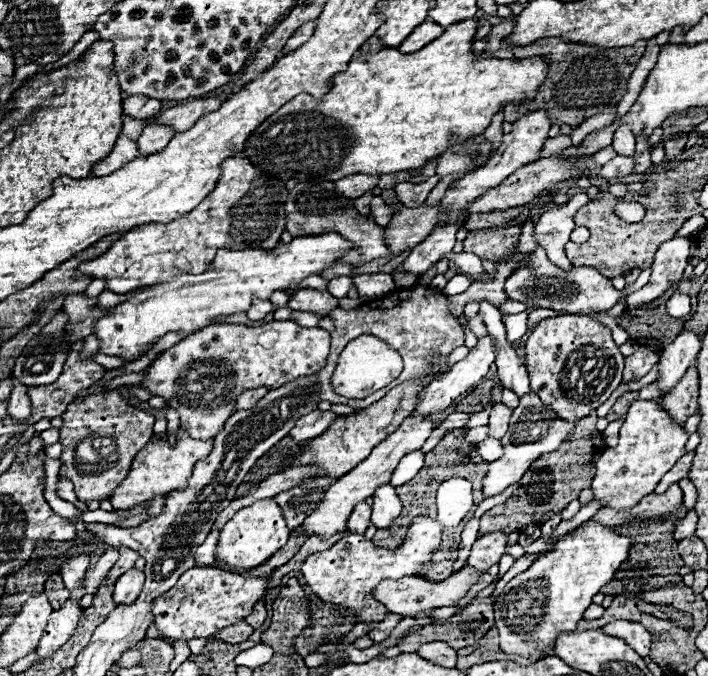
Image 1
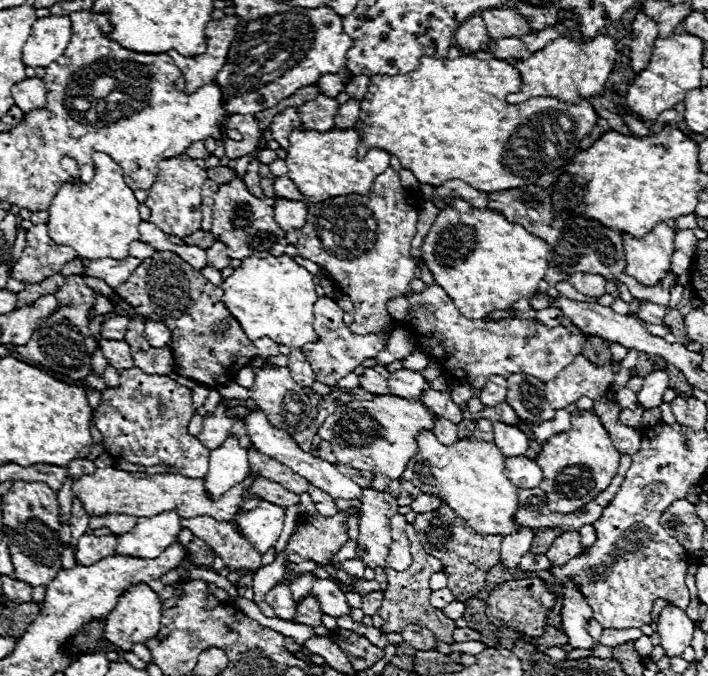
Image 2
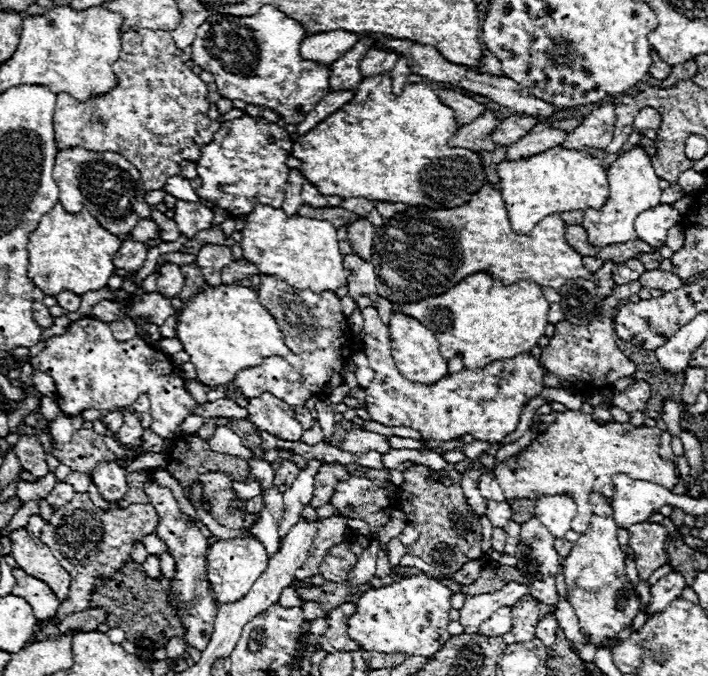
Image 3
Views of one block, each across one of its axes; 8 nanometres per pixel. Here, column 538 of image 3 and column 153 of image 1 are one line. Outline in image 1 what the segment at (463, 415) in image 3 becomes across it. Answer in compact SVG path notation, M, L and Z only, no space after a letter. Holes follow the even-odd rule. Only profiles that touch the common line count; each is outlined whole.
M272 320L264 326L252 328L246 324L210 324L202 332L194 332L182 342L168 348L160 358L156 358L144 380L144 388L154 396L164 396L170 408L176 408L180 414L180 424L186 424L190 436L198 440L210 440L216 432L222 430L222 424L228 420L234 408L234 400L250 388L268 388L276 390L284 384L320 372L326 366L330 348L330 334L322 328L302 328L292 320Z

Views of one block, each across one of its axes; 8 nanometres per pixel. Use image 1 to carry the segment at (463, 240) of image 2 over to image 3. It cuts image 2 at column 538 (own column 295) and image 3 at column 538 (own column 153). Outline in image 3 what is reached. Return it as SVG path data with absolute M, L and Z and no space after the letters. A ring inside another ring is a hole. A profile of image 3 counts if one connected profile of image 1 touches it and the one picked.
M484 272L466 276L442 296L396 308L406 316L414 316L422 326L434 332L440 352L448 360L450 374L464 370L464 366L476 370L502 358L528 354L532 346L540 342L548 324L548 302L538 284L532 280L520 280L518 284L504 286Z

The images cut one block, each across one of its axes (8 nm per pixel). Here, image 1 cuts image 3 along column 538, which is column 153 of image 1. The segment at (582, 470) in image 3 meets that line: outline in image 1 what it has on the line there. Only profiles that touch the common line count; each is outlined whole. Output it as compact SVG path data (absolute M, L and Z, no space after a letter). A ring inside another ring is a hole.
M178 428L176 436L170 438L168 434L156 434L150 438L150 444L142 448L132 462L132 468L128 476L118 484L114 494L110 496L110 502L116 510L140 506L142 502L158 496L158 494L168 494L172 490L182 490L186 486L186 480L190 478L190 472L194 464L202 458L206 458L212 450L212 440L194 440L190 438L186 428Z

